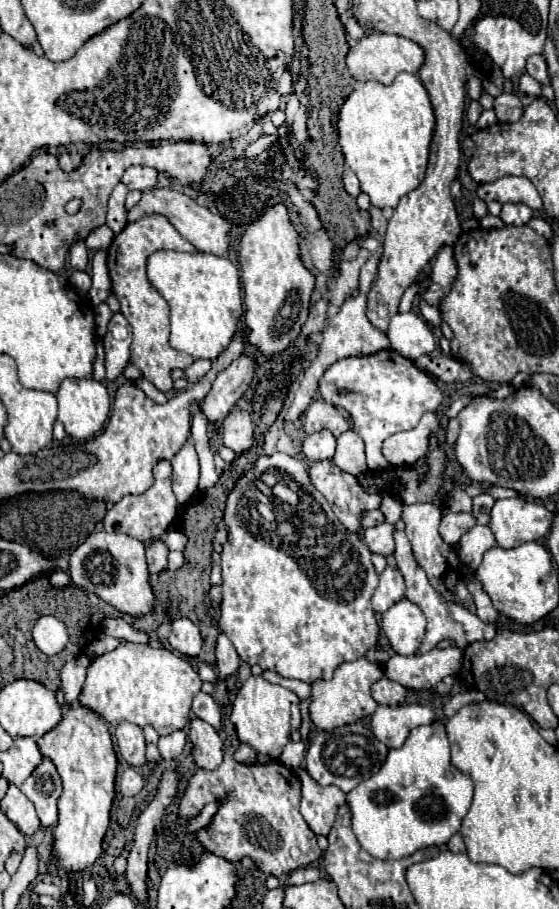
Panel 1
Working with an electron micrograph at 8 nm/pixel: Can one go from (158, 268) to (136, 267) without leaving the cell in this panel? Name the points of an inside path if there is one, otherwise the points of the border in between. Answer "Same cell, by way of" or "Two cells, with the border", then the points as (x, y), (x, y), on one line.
Two cells, with the border (169, 307), (168, 301), (164, 296), (153, 287), (152, 283), (149, 283), (147, 273), (148, 258), (154, 252), (158, 252), (158, 250), (194, 252)

